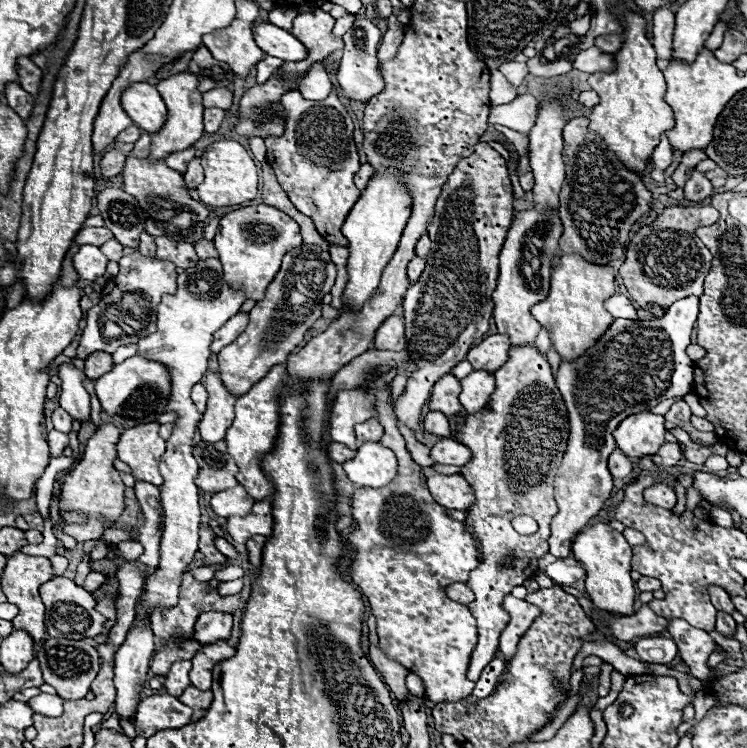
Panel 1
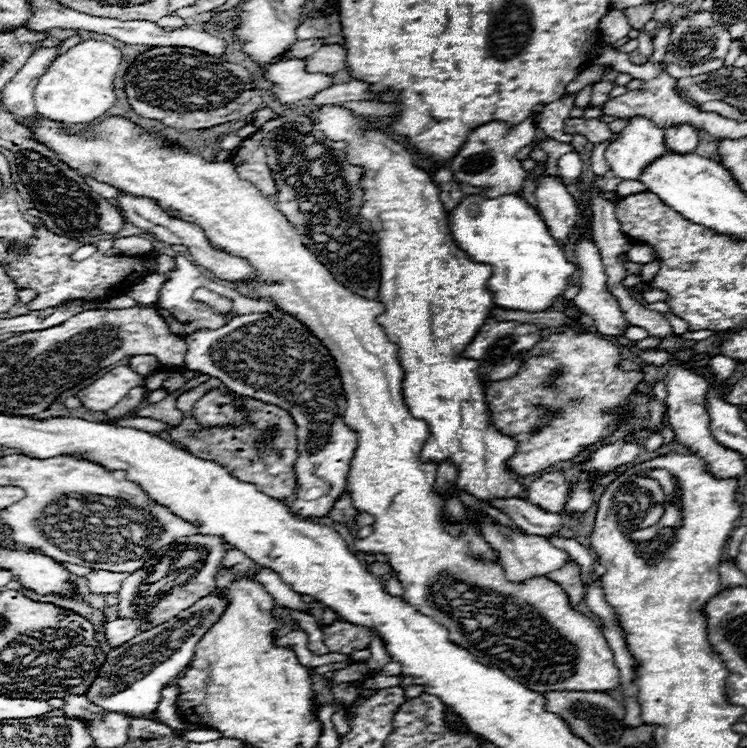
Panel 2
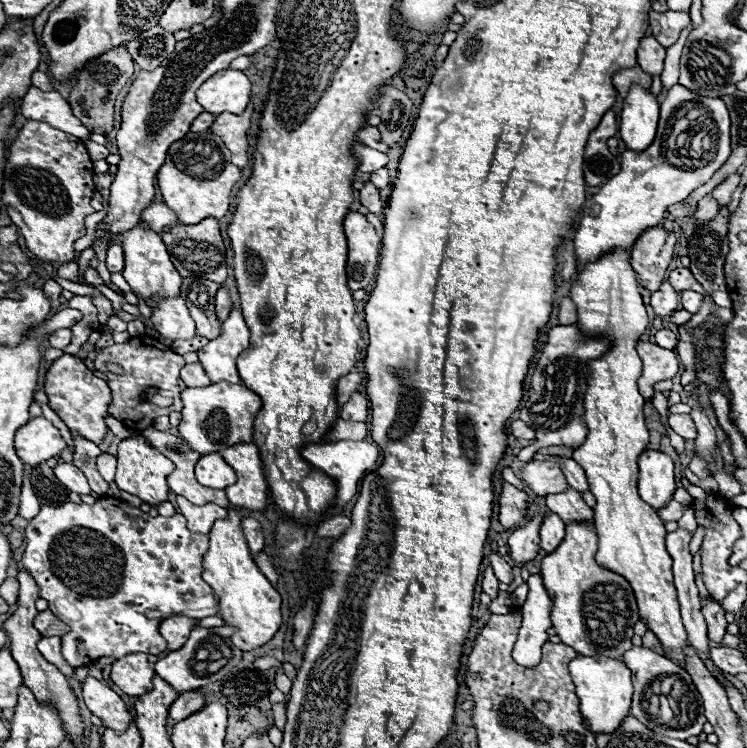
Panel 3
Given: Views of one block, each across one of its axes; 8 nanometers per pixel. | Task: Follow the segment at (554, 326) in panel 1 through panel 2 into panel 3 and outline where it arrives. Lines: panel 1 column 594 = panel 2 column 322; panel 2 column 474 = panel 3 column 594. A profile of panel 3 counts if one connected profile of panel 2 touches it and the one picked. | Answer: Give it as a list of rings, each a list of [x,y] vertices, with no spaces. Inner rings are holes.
[[[570,522],[570,524],[566,524],[566,536],[560,542],[560,546],[542,558],[544,588],[548,590],[548,596],[554,602],[552,612],[550,612],[552,628],[556,630],[560,642],[572,646],[580,656],[602,654],[602,656],[612,656],[612,658],[620,660],[622,654],[628,648],[632,648],[630,638],[634,636],[634,624],[640,620],[640,616],[638,616],[636,598],[634,598],[630,584],[616,572],[610,572],[610,570],[598,566],[594,560],[596,550],[598,550],[598,538],[596,538],[594,526]]]

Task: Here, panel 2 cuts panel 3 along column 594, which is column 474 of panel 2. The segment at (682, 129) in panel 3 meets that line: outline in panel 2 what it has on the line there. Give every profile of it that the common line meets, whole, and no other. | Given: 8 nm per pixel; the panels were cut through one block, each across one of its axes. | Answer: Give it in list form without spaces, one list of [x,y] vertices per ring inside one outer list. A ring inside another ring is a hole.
[[[480,194],[466,196],[452,212],[448,212],[448,222],[452,238],[468,252],[468,256],[472,256],[472,260],[492,264],[488,288],[496,306],[542,312],[554,304],[556,296],[564,294],[566,284],[576,270],[548,232],[538,210],[518,194],[504,194],[492,200]]]

